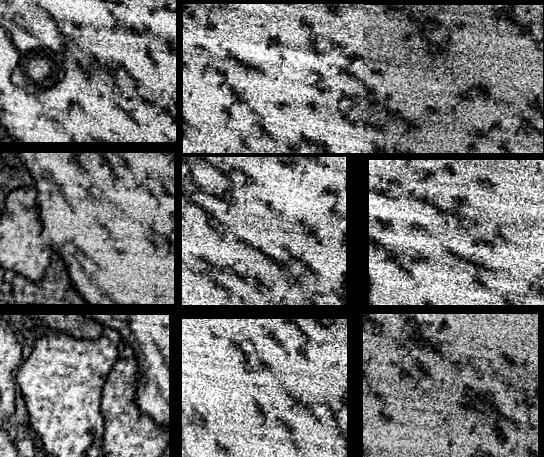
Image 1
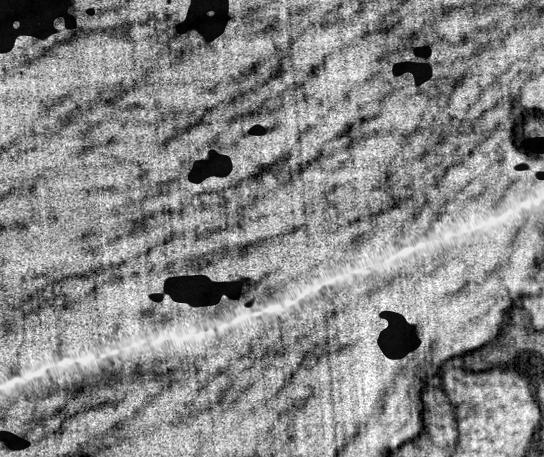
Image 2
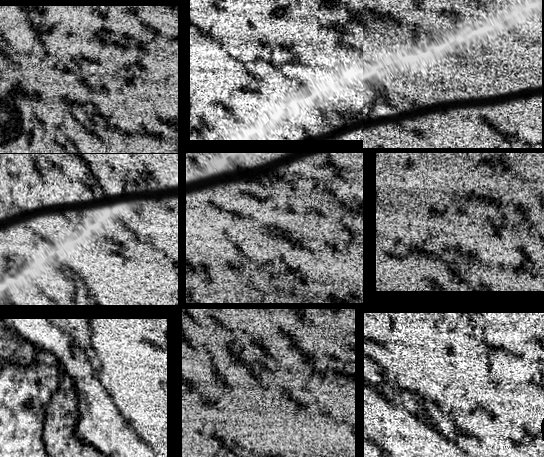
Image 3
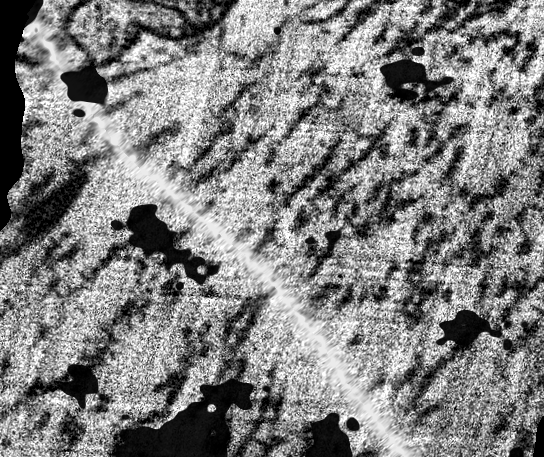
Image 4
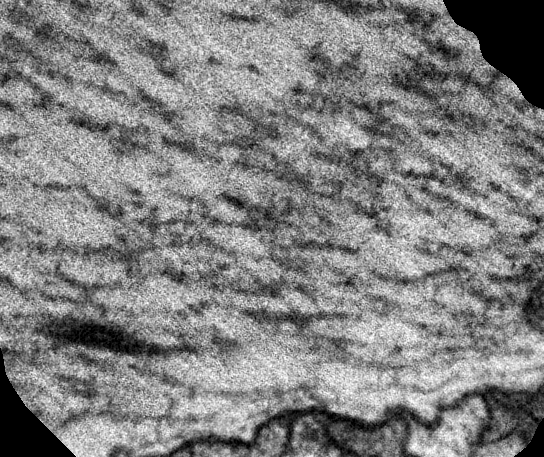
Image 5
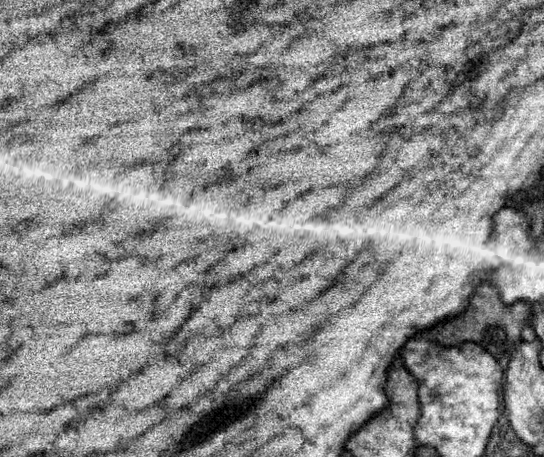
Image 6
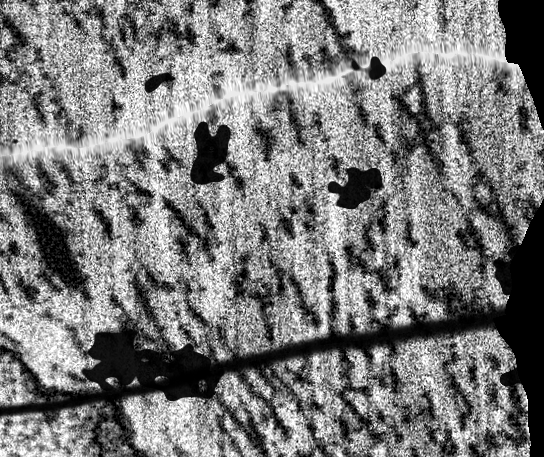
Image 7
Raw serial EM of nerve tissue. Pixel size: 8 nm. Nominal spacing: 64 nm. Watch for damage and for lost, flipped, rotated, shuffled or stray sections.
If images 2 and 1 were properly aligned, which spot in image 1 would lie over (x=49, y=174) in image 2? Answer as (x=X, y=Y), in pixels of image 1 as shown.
(x=532, y=170)

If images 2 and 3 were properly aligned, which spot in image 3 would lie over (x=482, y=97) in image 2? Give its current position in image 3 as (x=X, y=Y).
(x=55, y=91)

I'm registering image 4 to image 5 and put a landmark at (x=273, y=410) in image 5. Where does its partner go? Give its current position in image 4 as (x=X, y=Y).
(x=182, y=42)

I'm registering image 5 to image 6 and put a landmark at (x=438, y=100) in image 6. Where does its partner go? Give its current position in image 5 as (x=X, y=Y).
(x=508, y=274)

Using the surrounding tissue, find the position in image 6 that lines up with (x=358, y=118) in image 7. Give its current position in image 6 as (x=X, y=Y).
(x=89, y=97)

